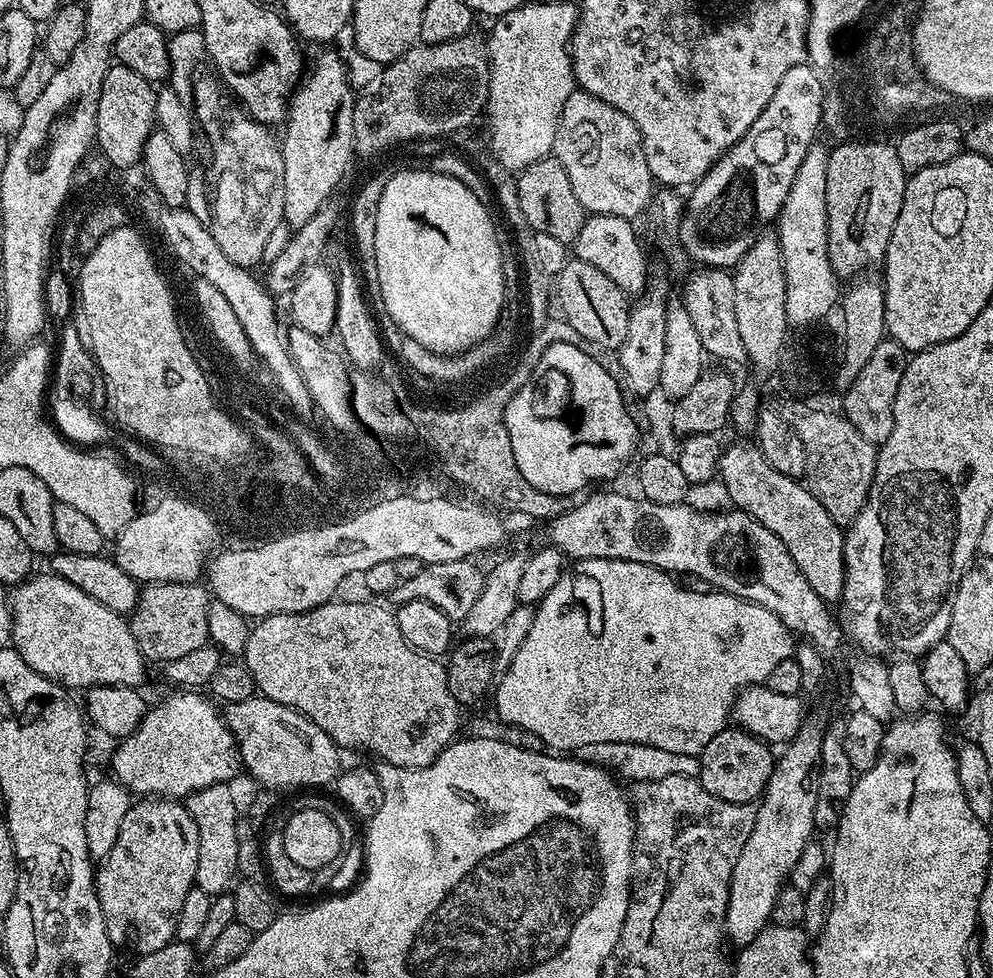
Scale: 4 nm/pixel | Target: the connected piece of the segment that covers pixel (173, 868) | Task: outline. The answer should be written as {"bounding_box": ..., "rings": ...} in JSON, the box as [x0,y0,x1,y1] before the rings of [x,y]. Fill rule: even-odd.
{"bounding_box":[94,798,198,957],"rings":[[[140,798],[133,802],[130,810],[126,810],[126,818],[122,818],[118,839],[114,841],[110,854],[99,861],[94,872],[98,902],[102,906],[106,934],[113,949],[125,948],[141,957],[173,943],[178,910],[182,910],[182,901],[195,885],[197,866],[198,826],[188,813],[187,803],[176,798]]]}

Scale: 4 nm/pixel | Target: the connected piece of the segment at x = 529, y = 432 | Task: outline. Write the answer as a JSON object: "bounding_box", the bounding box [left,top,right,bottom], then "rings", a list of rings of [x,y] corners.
{"bounding_box":[504,344,638,498],"rings":[[[552,344],[542,354],[542,358],[538,361],[538,366],[533,370],[532,378],[528,384],[522,385],[514,394],[509,404],[504,405],[504,425],[506,426],[506,434],[510,434],[510,450],[514,450],[514,462],[518,462],[518,470],[522,470],[522,478],[526,478],[526,482],[530,482],[530,486],[534,486],[538,490],[542,490],[546,494],[554,494],[561,498],[568,498],[571,492],[583,493],[587,484],[592,484],[595,480],[604,480],[607,476],[612,476],[628,459],[632,456],[632,451],[638,448],[638,431],[636,432],[636,424],[632,421],[632,416],[628,413],[628,408],[624,405],[625,393],[620,393],[621,385],[618,383],[617,377],[600,367],[598,362],[585,352],[583,347],[572,344]]]}

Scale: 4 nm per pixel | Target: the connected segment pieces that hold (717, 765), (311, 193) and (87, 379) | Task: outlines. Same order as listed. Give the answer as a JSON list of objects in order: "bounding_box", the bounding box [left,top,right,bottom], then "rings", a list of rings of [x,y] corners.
[{"bounding_box":[700,726,774,804],"rings":[[[725,726],[717,736],[710,738],[710,746],[700,753],[700,785],[714,798],[722,798],[722,802],[735,804],[751,804],[759,801],[764,795],[764,787],[772,773],[774,752],[765,741],[744,731],[739,726]]]},{"bounding_box":[280,52,356,230],"rings":[[[320,52],[316,56],[316,61],[311,61],[310,67],[307,69],[306,75],[301,79],[300,83],[296,85],[296,91],[293,92],[291,101],[288,106],[288,115],[286,123],[283,125],[284,140],[282,136],[282,143],[280,144],[280,153],[284,159],[284,218],[283,223],[289,224],[289,229],[295,230],[303,226],[306,222],[310,222],[310,218],[314,218],[314,214],[318,214],[318,210],[325,207],[329,203],[328,200],[332,196],[332,191],[340,184],[340,179],[344,176],[344,171],[348,168],[348,163],[354,157],[354,106],[356,101],[354,99],[354,89],[352,83],[348,81],[348,65],[336,52]]]},{"bounding_box":[48,324,108,446],"rings":[[[68,324],[60,338],[60,350],[57,349],[54,360],[54,373],[50,384],[48,406],[52,420],[60,434],[70,442],[90,446],[100,441],[108,424],[98,411],[108,404],[106,385],[100,368],[91,353],[84,346],[77,328]]]}]

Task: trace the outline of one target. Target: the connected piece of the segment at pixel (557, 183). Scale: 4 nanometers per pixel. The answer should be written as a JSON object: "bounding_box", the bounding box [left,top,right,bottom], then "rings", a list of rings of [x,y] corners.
{"bounding_box":[516,155,586,246],"rings":[[[555,155],[544,156],[538,162],[526,166],[516,176],[518,190],[518,203],[522,208],[522,221],[525,225],[529,224],[532,232],[550,234],[550,238],[558,238],[565,246],[575,245],[578,238],[578,230],[582,230],[586,213],[582,202],[574,195],[574,186],[570,186],[570,178],[566,178],[566,170],[556,161]]]}

